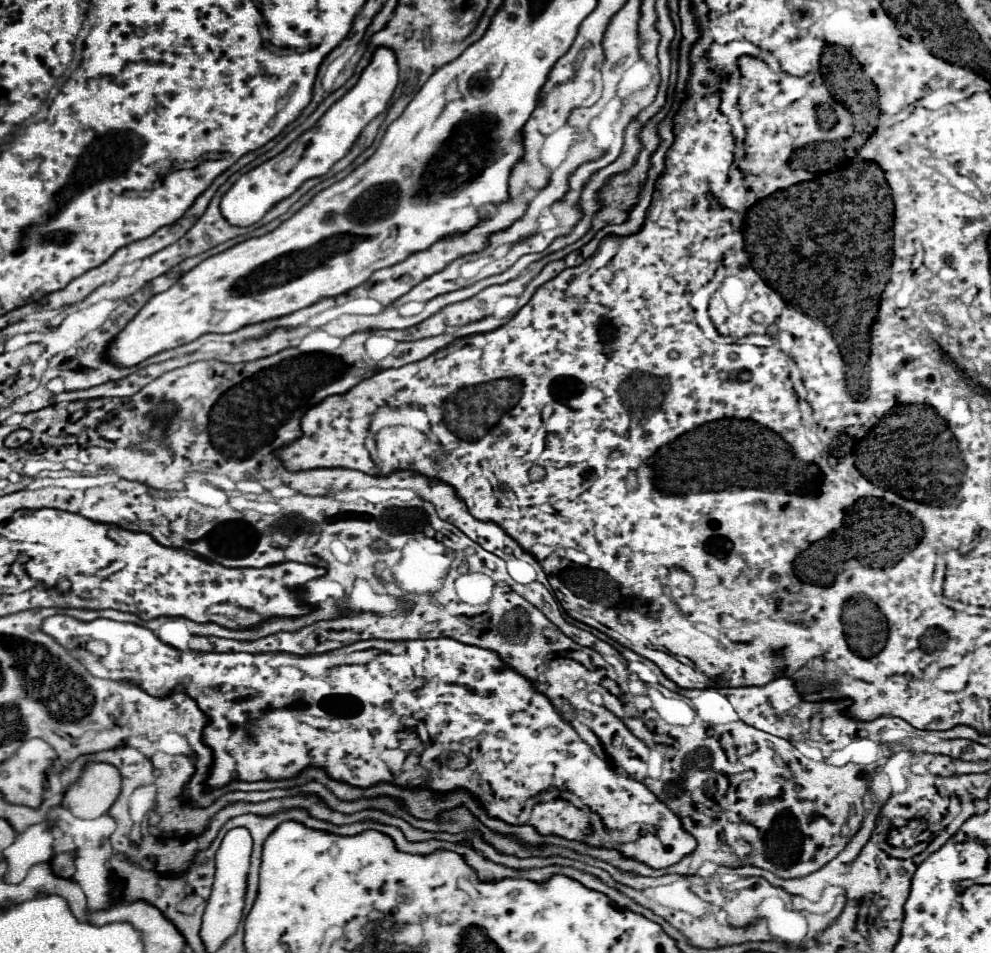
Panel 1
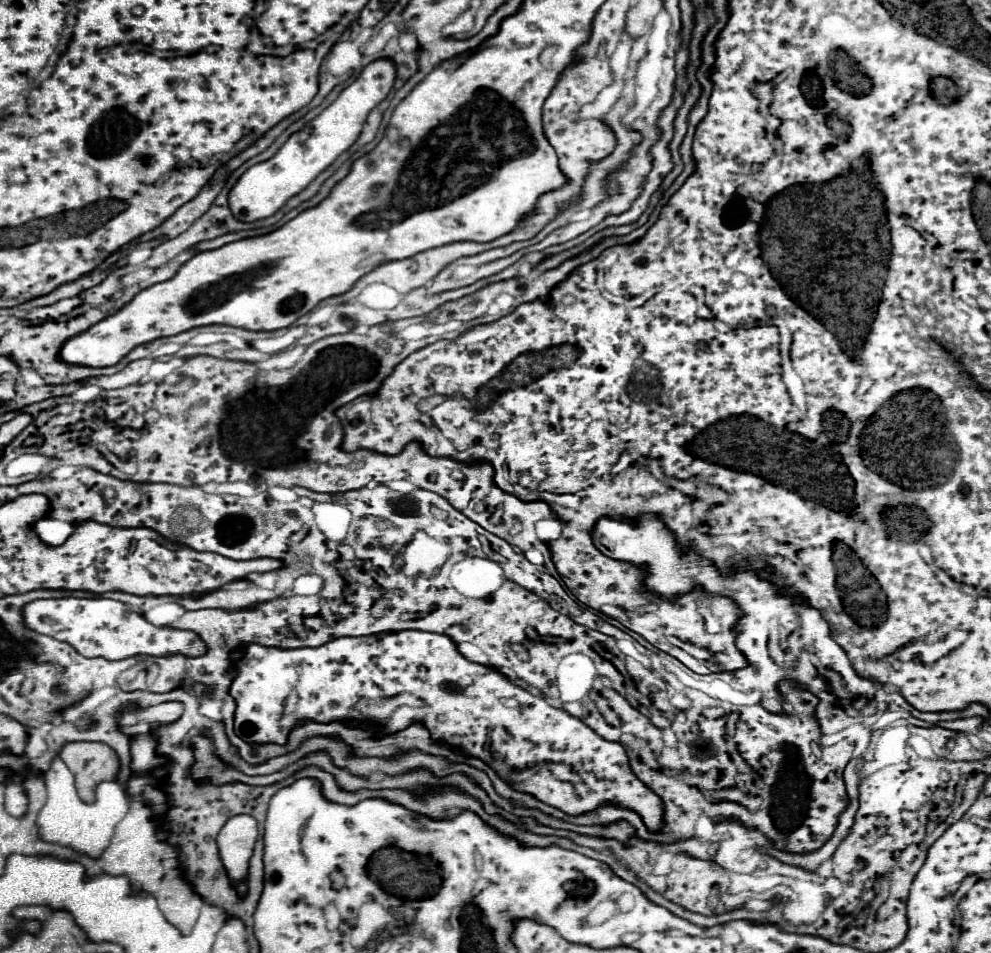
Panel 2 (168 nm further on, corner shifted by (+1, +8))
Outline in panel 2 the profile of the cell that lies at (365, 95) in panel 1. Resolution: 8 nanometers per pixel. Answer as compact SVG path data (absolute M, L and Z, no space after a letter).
M381 58L365 66L359 78L349 84L329 108L325 108L317 118L313 118L309 126L293 134L271 160L251 166L239 178L239 182L229 192L229 208L233 216L241 222L269 218L277 210L281 210L291 196L303 192L325 168L329 168L339 158L339 154L343 154L355 144L367 120L367 114L389 94L393 82L395 66L391 60Z

